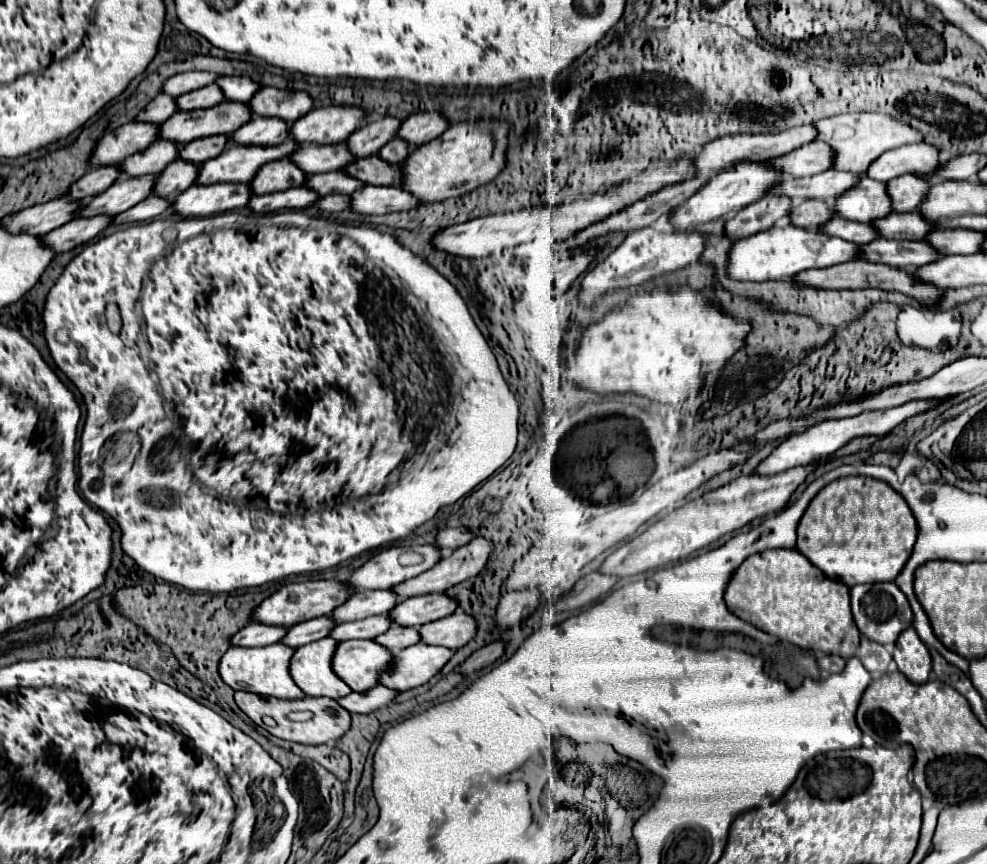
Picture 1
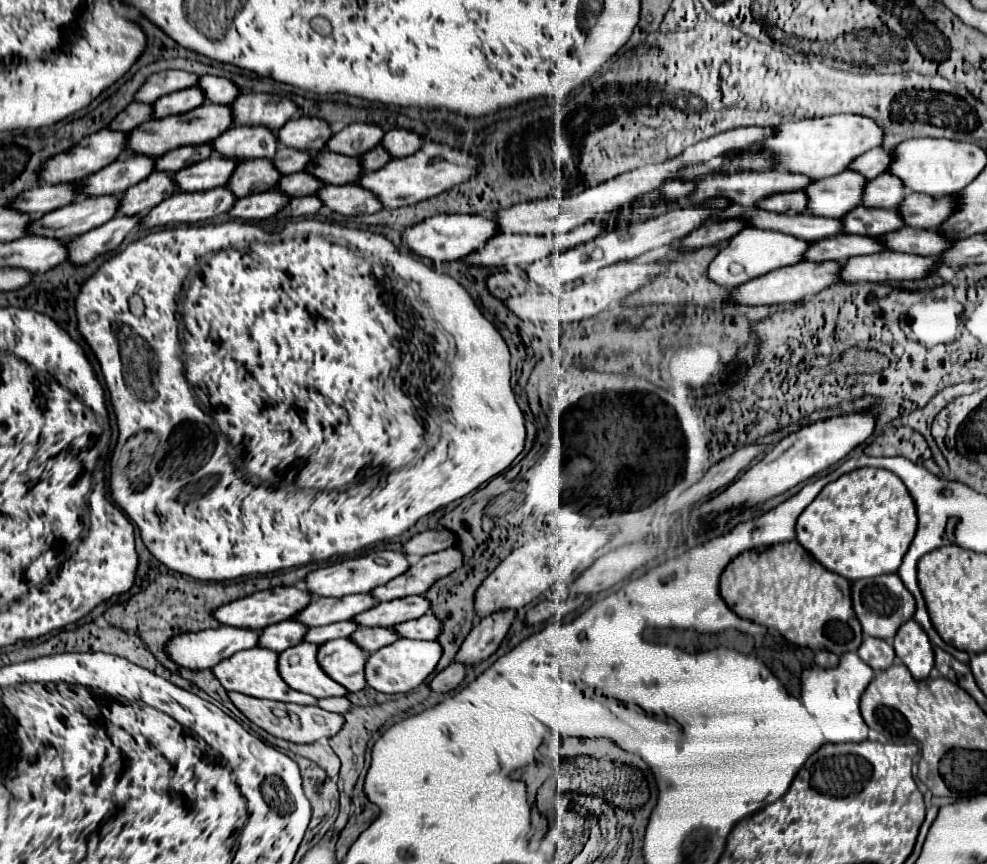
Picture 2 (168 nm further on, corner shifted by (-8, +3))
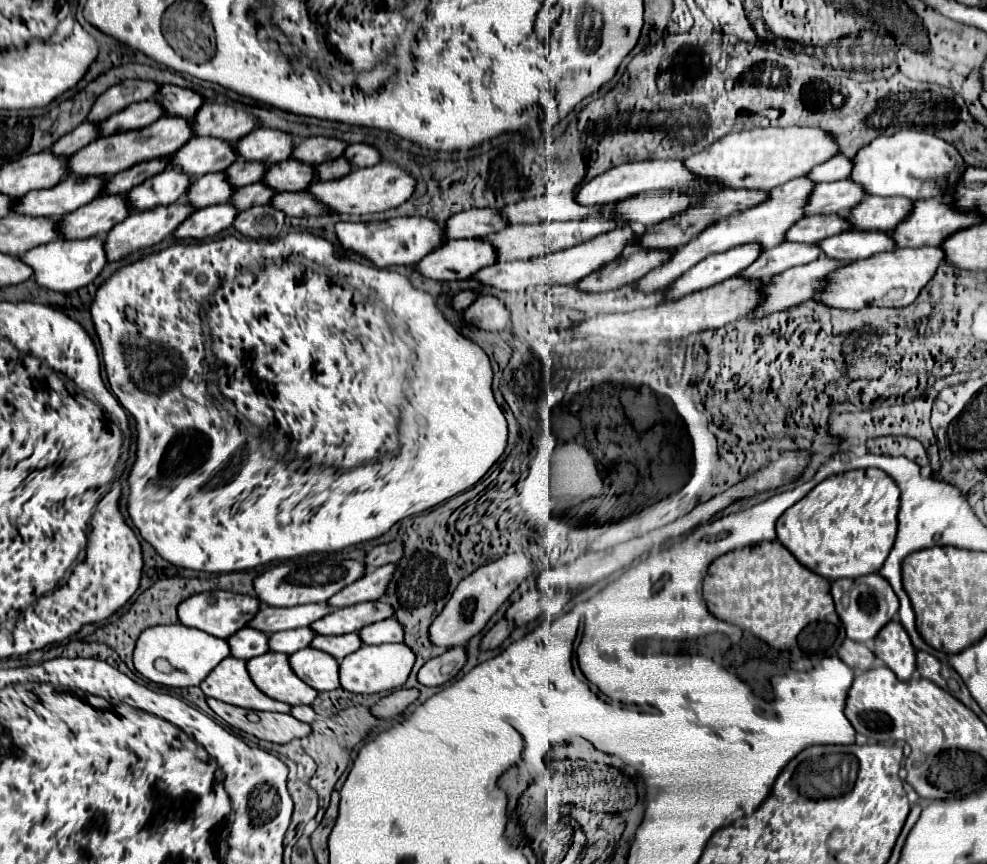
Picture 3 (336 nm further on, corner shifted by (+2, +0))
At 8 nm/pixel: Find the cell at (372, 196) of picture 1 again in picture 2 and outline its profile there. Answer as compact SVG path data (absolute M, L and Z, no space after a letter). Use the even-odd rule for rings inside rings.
M326 185L318 191L318 197L336 213L342 215L360 215L360 213L376 213L382 209L382 201L372 191L360 185Z

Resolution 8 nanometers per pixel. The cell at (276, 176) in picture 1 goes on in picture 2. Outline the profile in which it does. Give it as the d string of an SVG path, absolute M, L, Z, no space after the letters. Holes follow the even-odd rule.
M272 159L258 161L242 161L234 175L230 177L228 187L238 193L238 197L246 197L252 193L262 193L278 187L282 173L274 167Z

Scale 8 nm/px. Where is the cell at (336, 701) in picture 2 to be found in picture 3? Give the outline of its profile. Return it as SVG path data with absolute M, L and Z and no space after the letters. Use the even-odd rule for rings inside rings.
M296 706L296 708L290 710L290 716L294 716L300 722L306 722L306 724L310 724L312 720L316 720L316 714L312 712L310 706Z

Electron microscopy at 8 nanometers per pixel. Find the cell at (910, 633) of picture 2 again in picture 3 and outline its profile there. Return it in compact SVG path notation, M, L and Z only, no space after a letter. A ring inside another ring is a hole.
M890 620L874 638L874 654L900 680L910 680L916 670L916 650L898 620Z

